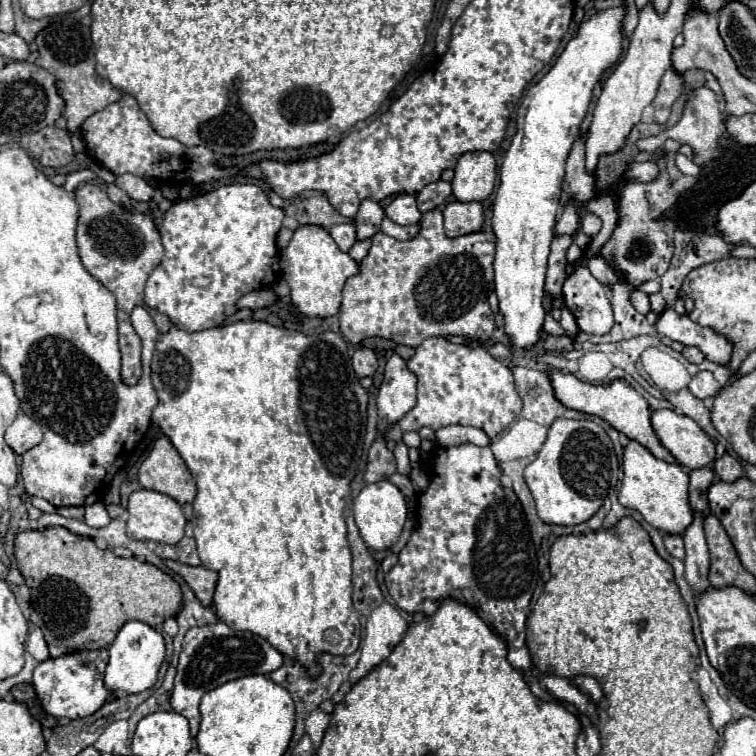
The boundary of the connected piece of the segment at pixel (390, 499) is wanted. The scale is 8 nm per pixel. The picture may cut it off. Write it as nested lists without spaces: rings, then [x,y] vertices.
[[[388,479],[366,485],[360,491],[360,495],[354,499],[354,519],[356,519],[356,525],[360,529],[364,543],[370,549],[392,547],[398,541],[402,527],[406,523],[406,501],[404,501],[402,491],[396,485],[392,485]]]

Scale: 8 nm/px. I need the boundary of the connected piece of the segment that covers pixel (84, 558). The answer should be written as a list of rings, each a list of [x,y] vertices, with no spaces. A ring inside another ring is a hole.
[[[64,527],[18,533],[14,557],[26,585],[34,591],[50,657],[108,647],[120,627],[132,619],[158,629],[166,615],[176,615],[182,605],[180,587],[168,573],[134,557],[116,557],[110,549],[98,549],[90,537],[74,535]]]

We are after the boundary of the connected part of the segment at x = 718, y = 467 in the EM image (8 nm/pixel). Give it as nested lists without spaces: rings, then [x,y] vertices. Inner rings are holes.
[[[724,455],[724,457],[716,459],[714,461],[714,471],[726,483],[734,483],[736,479],[740,479],[744,475],[744,469],[742,469],[740,461],[730,457],[730,455]]]

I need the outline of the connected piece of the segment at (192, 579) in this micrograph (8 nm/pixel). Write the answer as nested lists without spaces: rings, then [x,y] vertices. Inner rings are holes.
[[[164,561],[168,569],[172,569],[174,573],[178,573],[188,587],[194,591],[194,595],[198,595],[198,601],[204,607],[212,605],[212,597],[214,597],[214,589],[218,583],[218,573],[210,571],[206,567],[190,567],[190,565],[182,565],[178,561]]]

